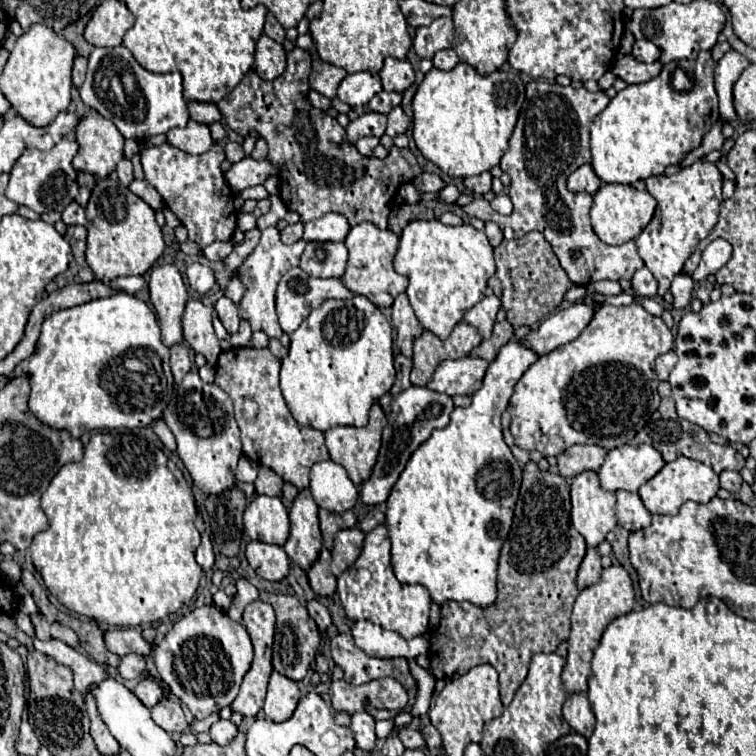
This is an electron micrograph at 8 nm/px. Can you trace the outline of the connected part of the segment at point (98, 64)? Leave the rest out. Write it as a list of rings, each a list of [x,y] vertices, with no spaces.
[[[125,46],[95,48],[91,52],[87,78],[79,88],[79,94],[89,108],[111,120],[125,138],[145,140],[155,134],[165,134],[171,128],[183,128],[189,122],[181,74],[153,74],[145,70]]]

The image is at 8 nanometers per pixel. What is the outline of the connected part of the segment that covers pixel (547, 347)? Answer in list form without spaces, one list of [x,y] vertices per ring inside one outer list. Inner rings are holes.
[[[577,302],[571,306],[573,308],[559,310],[557,314],[543,320],[537,328],[533,328],[521,340],[521,344],[525,348],[529,348],[531,352],[535,352],[537,356],[543,356],[543,354],[549,354],[551,350],[575,340],[581,334],[581,330],[589,324],[595,304]]]

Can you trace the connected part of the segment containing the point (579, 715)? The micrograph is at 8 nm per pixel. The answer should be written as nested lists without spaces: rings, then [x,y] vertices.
[[[569,694],[563,704],[563,718],[573,728],[573,732],[589,738],[595,728],[595,714],[587,700],[587,694]]]

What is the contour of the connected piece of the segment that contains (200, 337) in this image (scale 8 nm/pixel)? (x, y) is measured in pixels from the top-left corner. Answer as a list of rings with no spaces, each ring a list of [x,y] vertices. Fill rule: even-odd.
[[[189,300],[181,324],[185,342],[195,352],[203,354],[211,366],[215,366],[221,354],[221,346],[211,324],[211,308],[205,306],[201,300]]]

